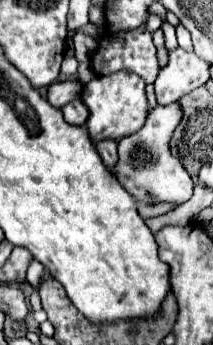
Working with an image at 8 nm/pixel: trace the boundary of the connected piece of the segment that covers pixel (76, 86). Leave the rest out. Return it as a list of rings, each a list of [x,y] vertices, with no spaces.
[[[63,80],[63,82],[53,82],[47,92],[47,100],[55,108],[63,108],[71,100],[79,98],[83,92],[83,84],[77,80]]]

